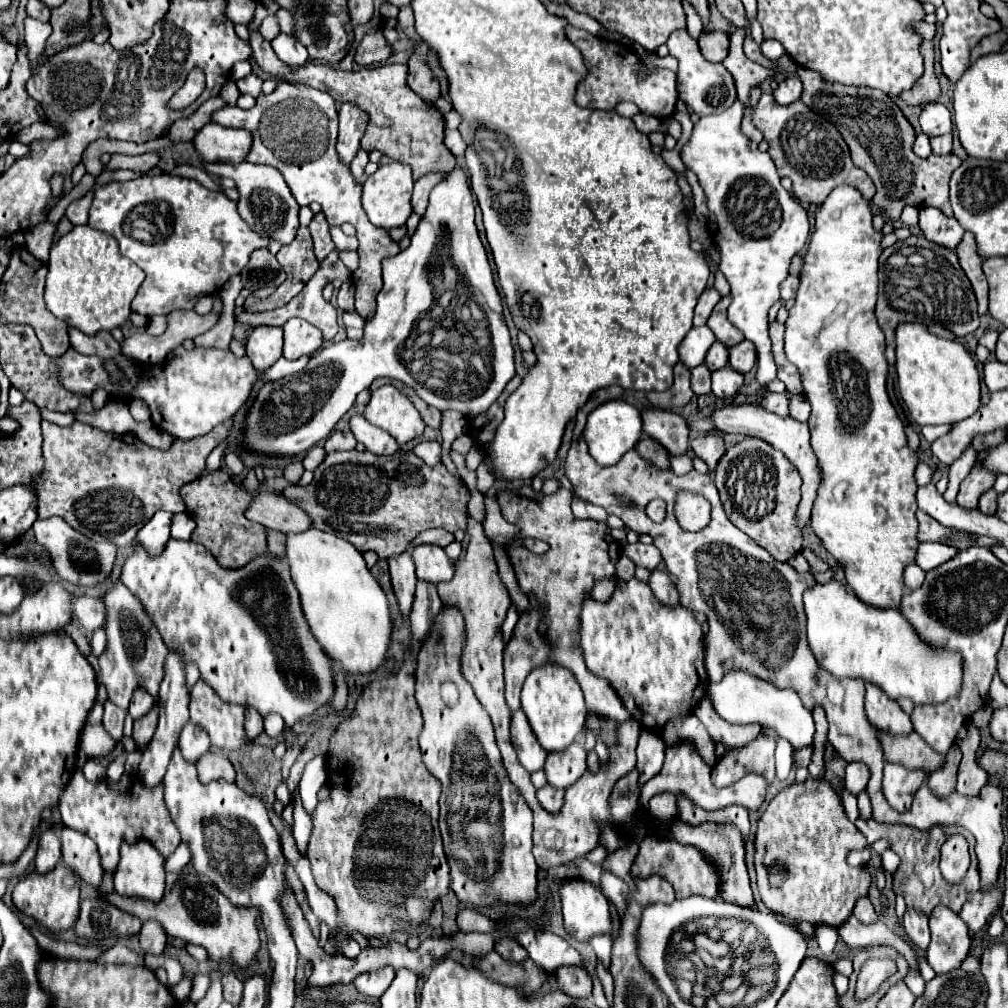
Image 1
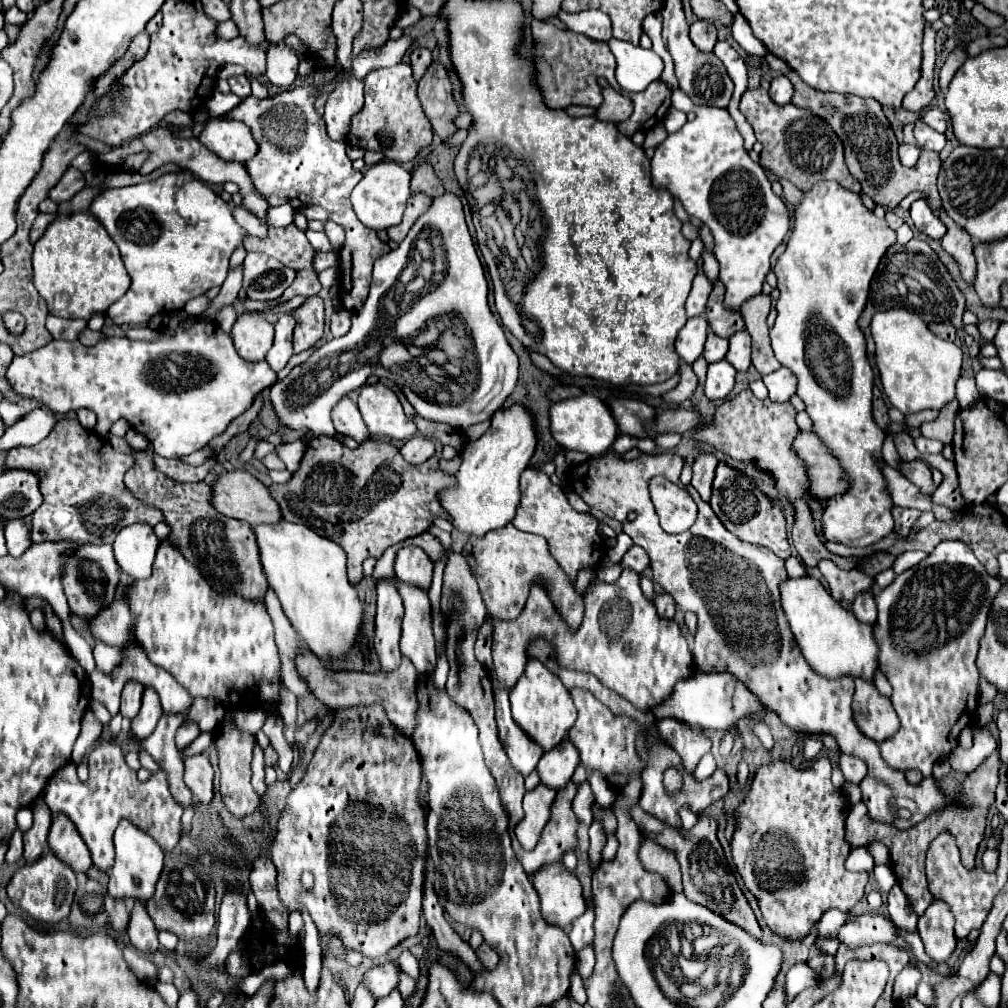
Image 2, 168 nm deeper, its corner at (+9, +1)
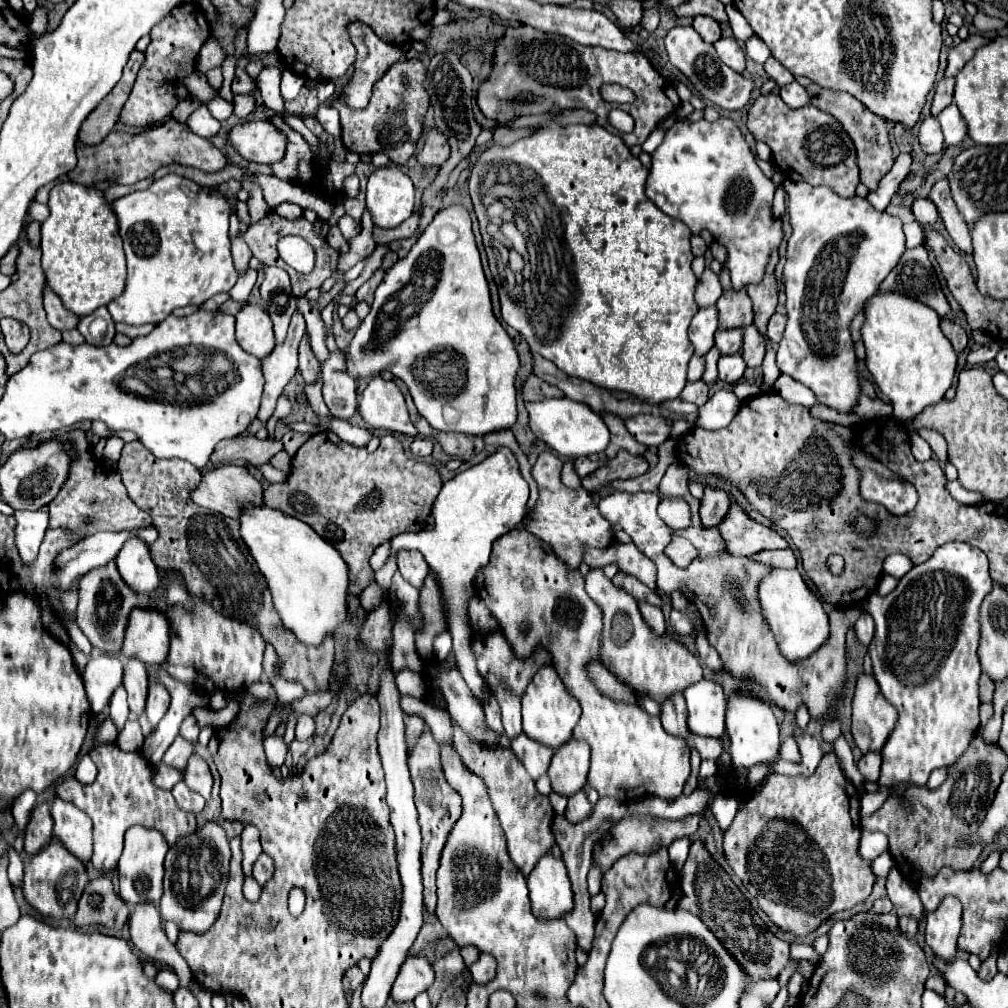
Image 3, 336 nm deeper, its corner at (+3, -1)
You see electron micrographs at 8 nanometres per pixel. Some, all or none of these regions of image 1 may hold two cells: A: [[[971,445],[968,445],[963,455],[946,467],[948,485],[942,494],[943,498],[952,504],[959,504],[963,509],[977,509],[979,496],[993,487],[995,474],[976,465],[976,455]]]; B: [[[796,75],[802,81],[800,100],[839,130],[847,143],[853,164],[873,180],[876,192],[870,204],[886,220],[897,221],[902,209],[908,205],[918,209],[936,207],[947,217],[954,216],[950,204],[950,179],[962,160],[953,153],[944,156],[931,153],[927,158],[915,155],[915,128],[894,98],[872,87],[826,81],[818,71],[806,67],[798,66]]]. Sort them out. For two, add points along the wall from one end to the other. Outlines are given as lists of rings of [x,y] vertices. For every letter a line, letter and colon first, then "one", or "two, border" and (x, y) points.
A: two, border (975, 463), (960, 483), (956, 495), (957, 503)
B: one

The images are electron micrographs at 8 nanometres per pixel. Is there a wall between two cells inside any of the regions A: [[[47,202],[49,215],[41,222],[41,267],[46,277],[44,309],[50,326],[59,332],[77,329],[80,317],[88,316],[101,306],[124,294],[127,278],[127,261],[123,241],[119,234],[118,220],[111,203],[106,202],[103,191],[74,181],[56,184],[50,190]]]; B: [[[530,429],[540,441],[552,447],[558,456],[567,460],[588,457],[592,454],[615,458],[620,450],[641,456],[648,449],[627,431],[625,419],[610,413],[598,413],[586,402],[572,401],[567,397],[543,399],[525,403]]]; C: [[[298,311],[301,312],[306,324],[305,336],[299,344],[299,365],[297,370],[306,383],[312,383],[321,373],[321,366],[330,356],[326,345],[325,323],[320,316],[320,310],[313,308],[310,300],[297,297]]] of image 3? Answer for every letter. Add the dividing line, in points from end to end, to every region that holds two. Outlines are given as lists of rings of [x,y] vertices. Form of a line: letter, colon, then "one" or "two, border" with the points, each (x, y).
A: two, border (47, 286), (69, 311), (72, 311), (79, 317)
B: two, border (601, 414), (610, 435), (603, 454)
C: two, border (306, 332), (309, 337), (311, 350), (321, 365)

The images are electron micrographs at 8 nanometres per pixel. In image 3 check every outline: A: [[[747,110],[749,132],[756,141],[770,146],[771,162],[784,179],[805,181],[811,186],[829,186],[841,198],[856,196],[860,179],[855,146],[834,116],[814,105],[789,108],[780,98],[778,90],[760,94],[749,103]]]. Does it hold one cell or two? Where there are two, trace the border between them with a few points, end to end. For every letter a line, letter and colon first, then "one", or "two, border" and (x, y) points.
A: one

